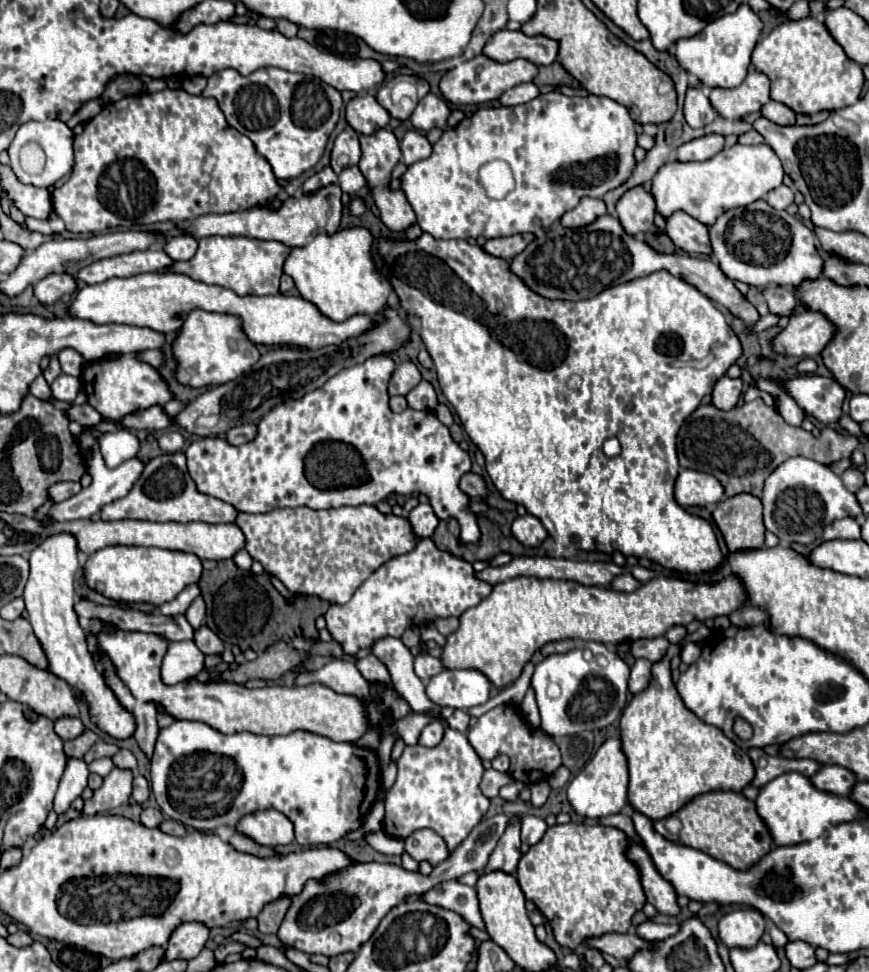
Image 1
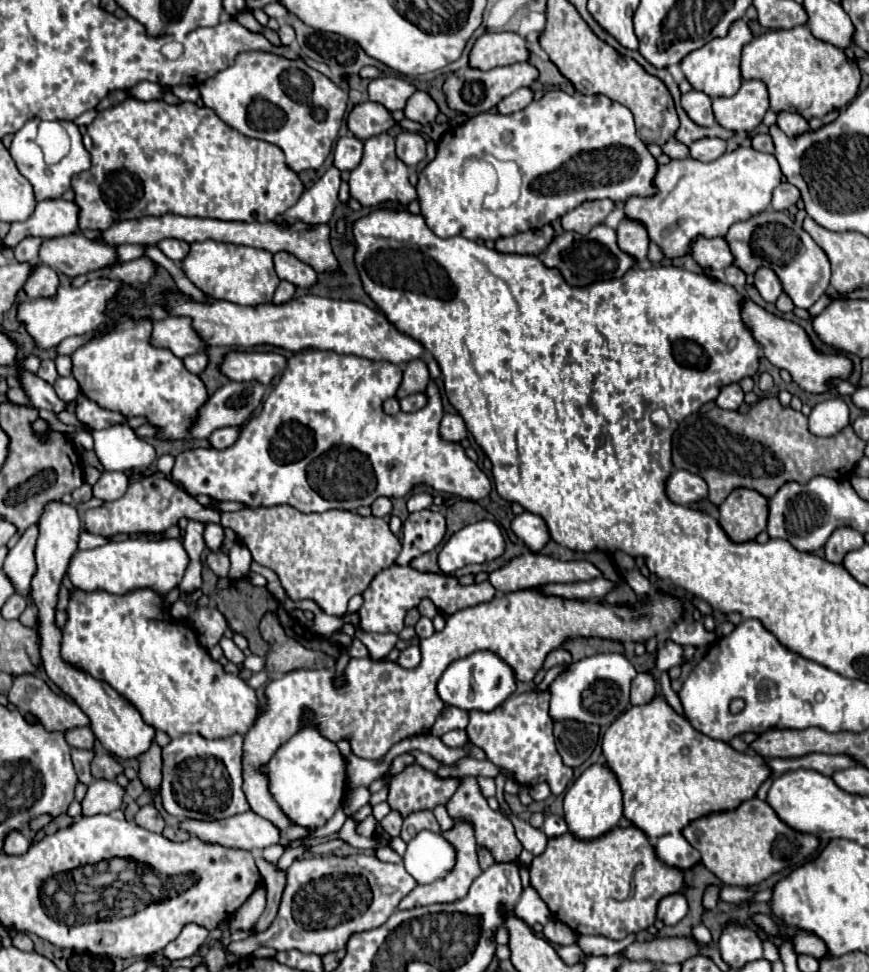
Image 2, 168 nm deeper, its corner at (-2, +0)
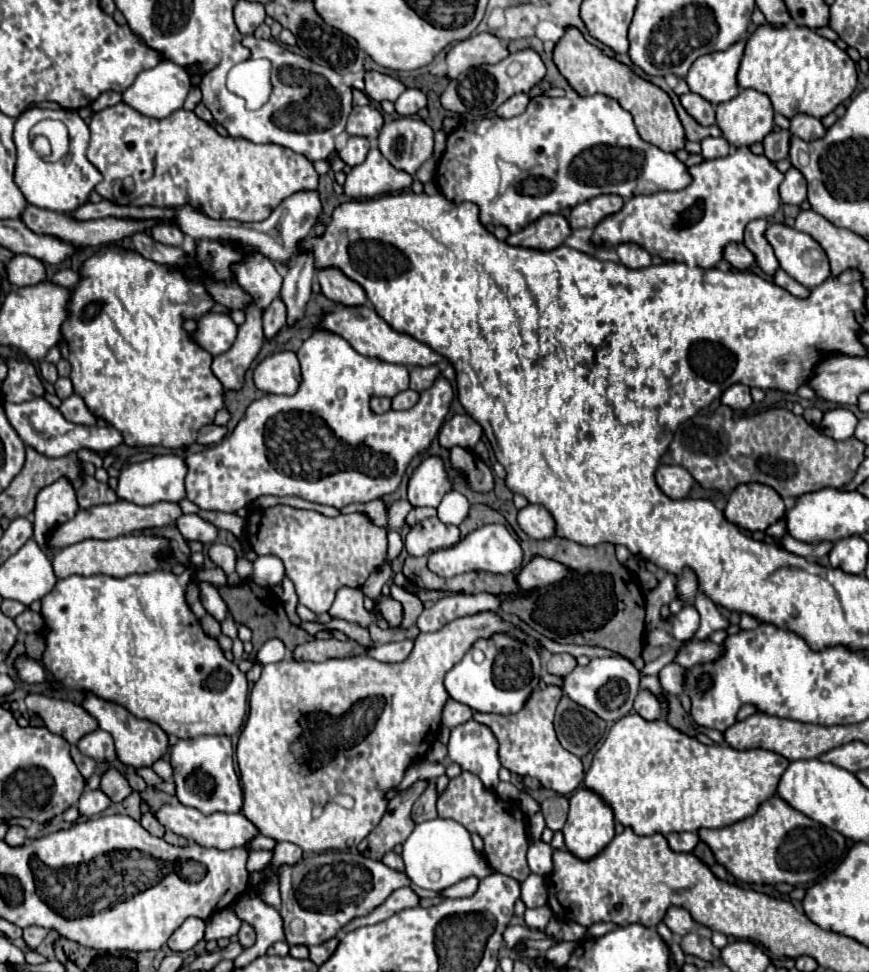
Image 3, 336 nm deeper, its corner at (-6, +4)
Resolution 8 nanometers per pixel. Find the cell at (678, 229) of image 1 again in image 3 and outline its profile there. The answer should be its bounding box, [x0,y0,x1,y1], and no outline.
[725,243,755,271]

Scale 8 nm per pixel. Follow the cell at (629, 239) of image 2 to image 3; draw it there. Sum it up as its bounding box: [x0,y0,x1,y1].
[615,243,651,269]

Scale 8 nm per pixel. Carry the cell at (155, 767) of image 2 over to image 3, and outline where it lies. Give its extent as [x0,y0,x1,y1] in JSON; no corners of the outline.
[141,811,165,837]

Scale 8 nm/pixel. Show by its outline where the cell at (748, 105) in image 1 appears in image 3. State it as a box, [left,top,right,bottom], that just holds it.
[717,89,773,147]

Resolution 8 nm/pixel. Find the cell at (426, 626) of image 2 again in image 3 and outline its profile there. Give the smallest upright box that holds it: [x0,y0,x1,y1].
[415,593,497,631]

